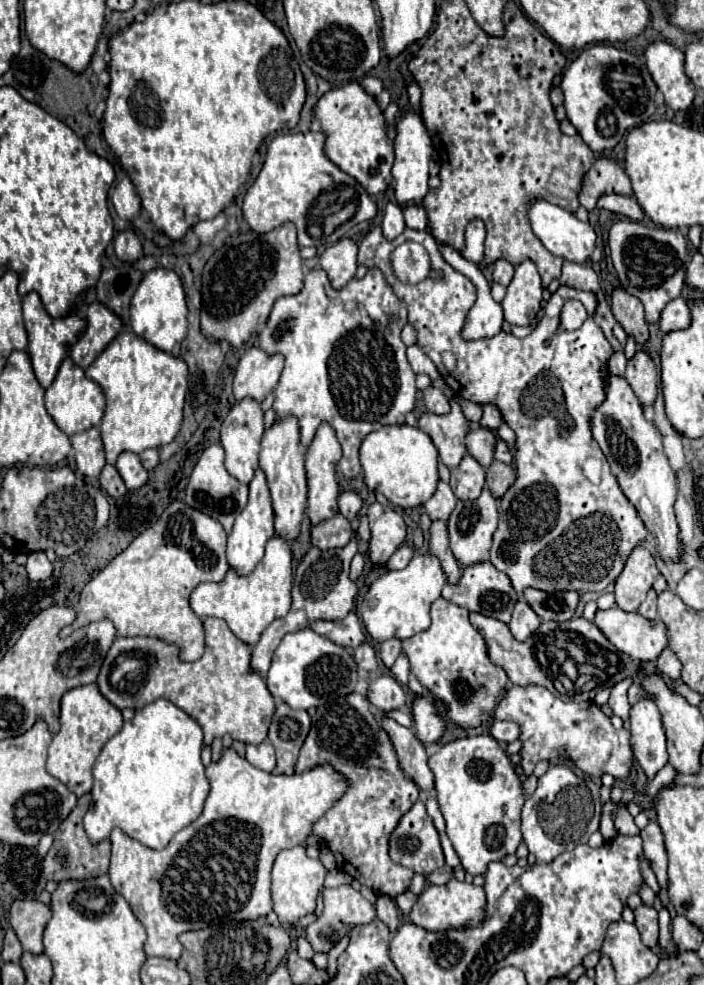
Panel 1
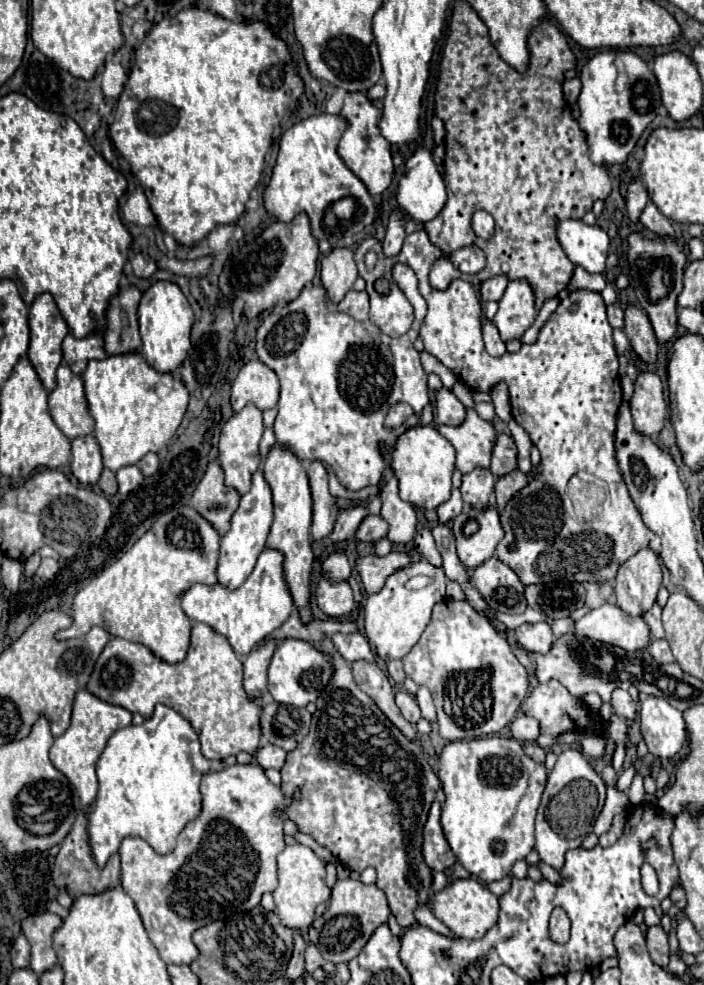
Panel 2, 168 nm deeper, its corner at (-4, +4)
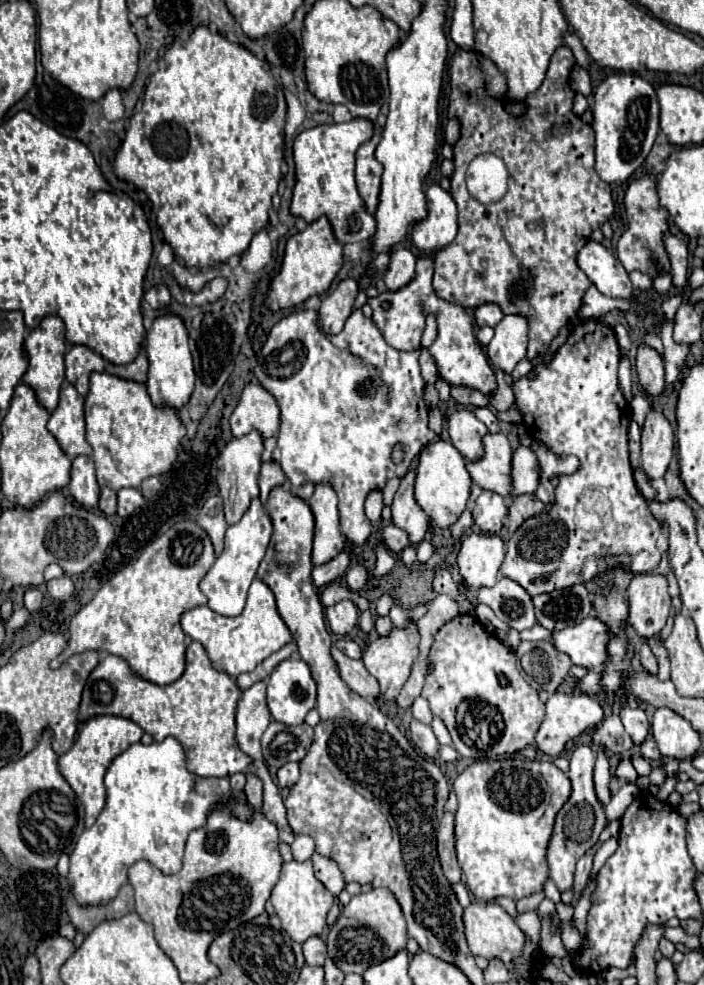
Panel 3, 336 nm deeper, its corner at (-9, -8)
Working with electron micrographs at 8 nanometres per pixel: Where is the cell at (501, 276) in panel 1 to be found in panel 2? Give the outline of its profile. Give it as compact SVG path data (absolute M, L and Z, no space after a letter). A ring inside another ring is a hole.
M494 276L494 278L486 280L486 282L482 282L482 286L478 290L480 292L480 300L482 302L490 302L490 300L498 302L502 298L506 286L508 286L508 278L506 276Z

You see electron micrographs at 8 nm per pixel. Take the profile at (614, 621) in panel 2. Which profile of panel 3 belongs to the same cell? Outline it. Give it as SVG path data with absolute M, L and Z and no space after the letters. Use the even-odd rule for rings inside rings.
M587 618L573 628L553 632L555 648L569 654L573 664L585 666L589 670L601 670L605 666L605 660L609 660L609 640L609 626L601 624L597 618Z

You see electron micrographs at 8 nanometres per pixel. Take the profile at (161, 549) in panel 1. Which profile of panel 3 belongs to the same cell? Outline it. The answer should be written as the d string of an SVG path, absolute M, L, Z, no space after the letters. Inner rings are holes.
M181 520L171 526L161 538L151 542L143 554L129 566L117 570L99 588L95 598L83 606L69 624L69 644L67 648L51 662L51 668L59 668L69 656L85 652L85 650L105 650L109 654L117 654L129 662L129 666L141 676L155 684L171 684L185 672L185 648L187 636L179 624L183 612L207 604L205 594L199 590L199 582L205 578L205 572L213 566L215 552L207 532L195 520Z

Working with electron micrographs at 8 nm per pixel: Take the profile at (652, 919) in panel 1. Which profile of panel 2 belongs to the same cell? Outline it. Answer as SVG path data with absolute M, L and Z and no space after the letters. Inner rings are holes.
M650 926L648 928L646 946L648 946L648 954L650 954L652 962L658 964L660 968L668 968L670 948L668 948L668 936L664 934L662 926Z

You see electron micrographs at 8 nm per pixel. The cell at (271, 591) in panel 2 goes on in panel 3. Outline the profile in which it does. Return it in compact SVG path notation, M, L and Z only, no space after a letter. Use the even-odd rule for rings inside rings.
M259 578L253 580L245 610L239 616L217 616L217 612L213 612L209 606L197 606L181 616L181 628L189 638L205 646L215 668L227 672L233 678L241 672L253 672L259 662L263 662L267 656L293 640L289 628L285 628L285 622L277 612L277 602L271 588Z

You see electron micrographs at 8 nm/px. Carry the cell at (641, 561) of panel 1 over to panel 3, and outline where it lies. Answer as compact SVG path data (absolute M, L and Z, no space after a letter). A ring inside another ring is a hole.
M663 574L633 576L627 588L629 624L643 638L659 634L671 608L669 582Z

